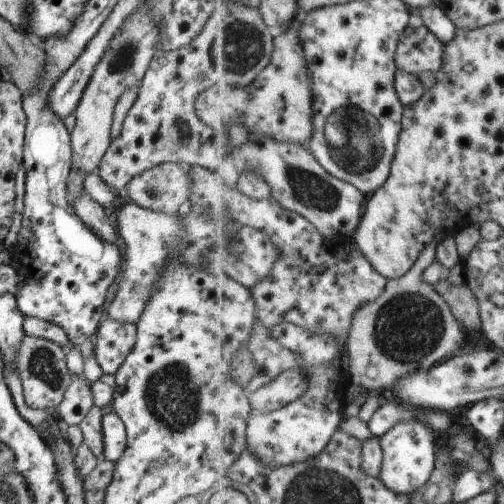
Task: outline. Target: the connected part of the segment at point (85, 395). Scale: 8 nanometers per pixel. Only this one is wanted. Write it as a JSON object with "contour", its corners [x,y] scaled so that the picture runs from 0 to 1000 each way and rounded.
{"contour":[[[143,742],[139,750],[143,750],[143,758],[107,821],[113,831],[123,829],[137,845],[157,845],[159,835],[187,804],[183,774],[171,764],[163,746]]]}

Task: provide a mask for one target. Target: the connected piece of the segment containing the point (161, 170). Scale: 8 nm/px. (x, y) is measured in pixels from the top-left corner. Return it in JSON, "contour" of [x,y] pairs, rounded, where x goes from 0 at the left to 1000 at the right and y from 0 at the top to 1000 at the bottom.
{"contour":[[[325,323],[262,353],[244,383],[274,409],[341,429],[375,407],[379,367],[375,333]]]}

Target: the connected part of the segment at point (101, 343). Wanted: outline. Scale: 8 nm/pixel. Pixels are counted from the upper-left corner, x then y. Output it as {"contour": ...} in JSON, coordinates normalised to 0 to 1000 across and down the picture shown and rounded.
{"contour":[[[208,619],[187,665],[185,708],[206,740],[228,746],[254,700],[266,690],[270,675],[270,643],[234,639],[216,631]]]}

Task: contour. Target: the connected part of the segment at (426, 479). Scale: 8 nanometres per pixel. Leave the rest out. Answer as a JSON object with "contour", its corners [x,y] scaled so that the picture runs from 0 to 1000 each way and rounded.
{"contour":[[[794,837],[758,867],[764,917],[756,950],[774,972],[790,980],[812,980],[841,970],[857,954],[869,925],[869,861],[837,837]]]}

